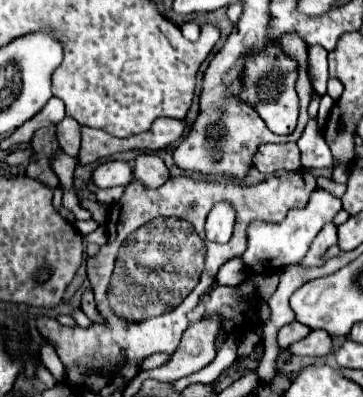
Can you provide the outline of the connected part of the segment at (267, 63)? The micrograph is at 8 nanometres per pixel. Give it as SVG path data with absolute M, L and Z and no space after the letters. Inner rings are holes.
M270 46L264 54L256 54L246 62L246 80L244 92L240 94L248 104L252 104L260 118L274 134L290 134L298 120L298 98L296 98L296 62L284 56L280 50Z

